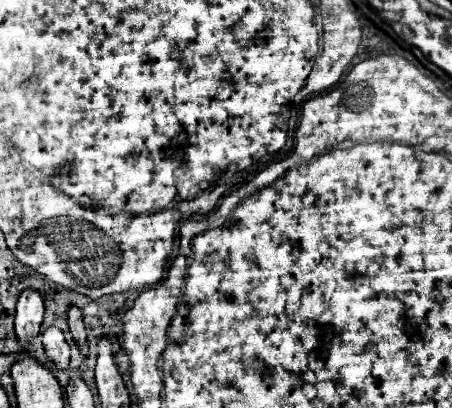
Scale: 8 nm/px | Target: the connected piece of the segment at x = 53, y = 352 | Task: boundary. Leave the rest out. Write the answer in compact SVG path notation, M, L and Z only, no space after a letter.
M48 327L42 333L42 343L46 349L46 355L50 361L54 361L58 367L66 369L68 361L70 361L70 347L66 343L64 333L58 327Z

